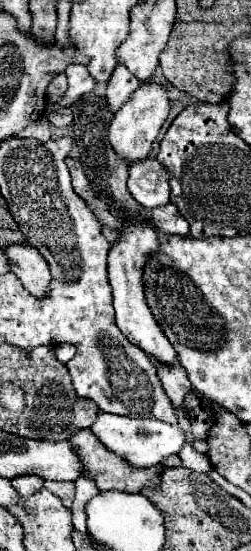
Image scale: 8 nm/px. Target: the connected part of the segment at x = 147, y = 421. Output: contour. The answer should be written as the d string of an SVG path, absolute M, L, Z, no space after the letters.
M100 412L96 422L90 426L94 436L116 456L126 460L134 468L152 468L162 464L164 458L178 454L180 448L186 442L184 432L178 426L170 426L166 422L160 422L156 418L128 418L118 414Z

